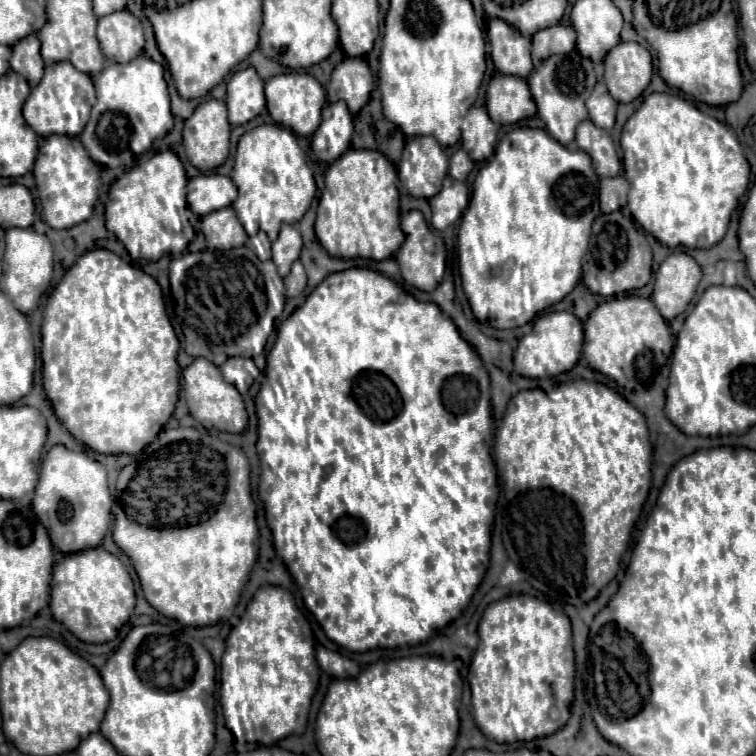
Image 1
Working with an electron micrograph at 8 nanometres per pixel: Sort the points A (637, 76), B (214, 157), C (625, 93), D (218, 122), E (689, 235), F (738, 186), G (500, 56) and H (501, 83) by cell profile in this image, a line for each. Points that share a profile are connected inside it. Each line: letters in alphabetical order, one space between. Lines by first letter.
A C
B D
E F
G
H

